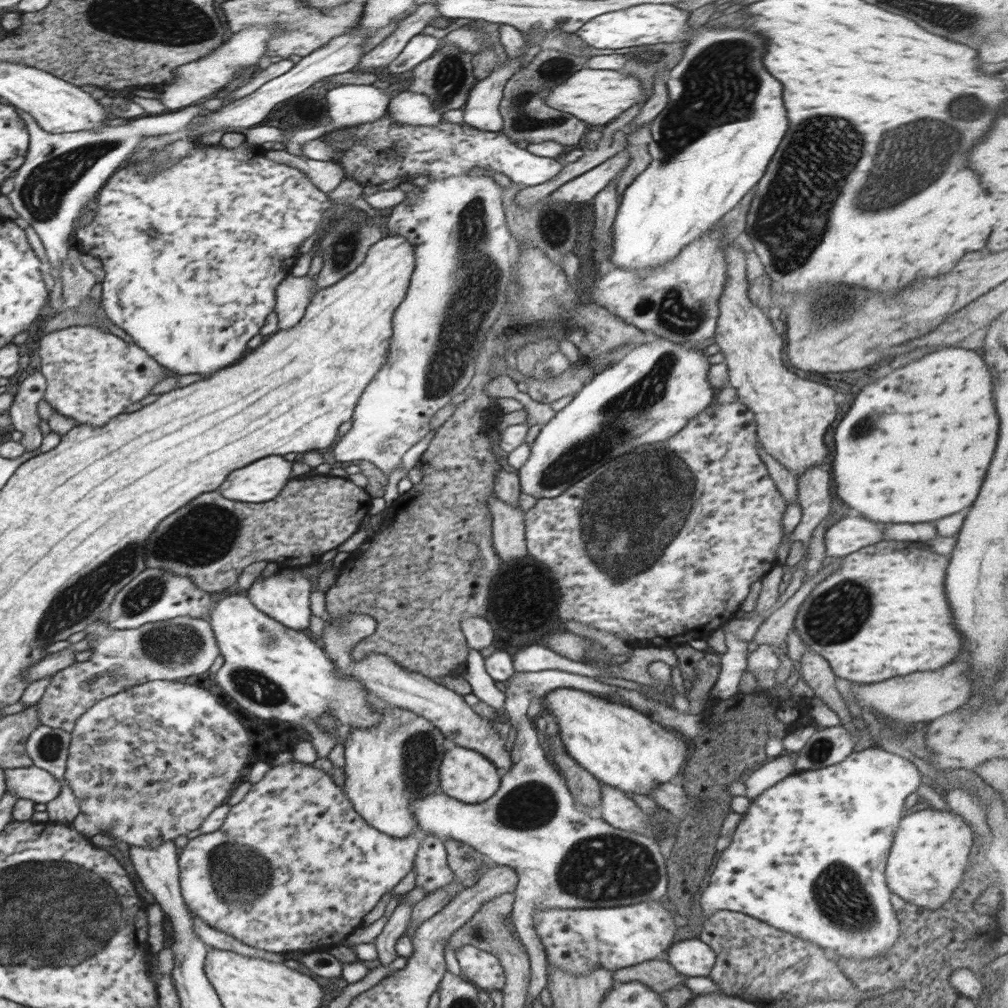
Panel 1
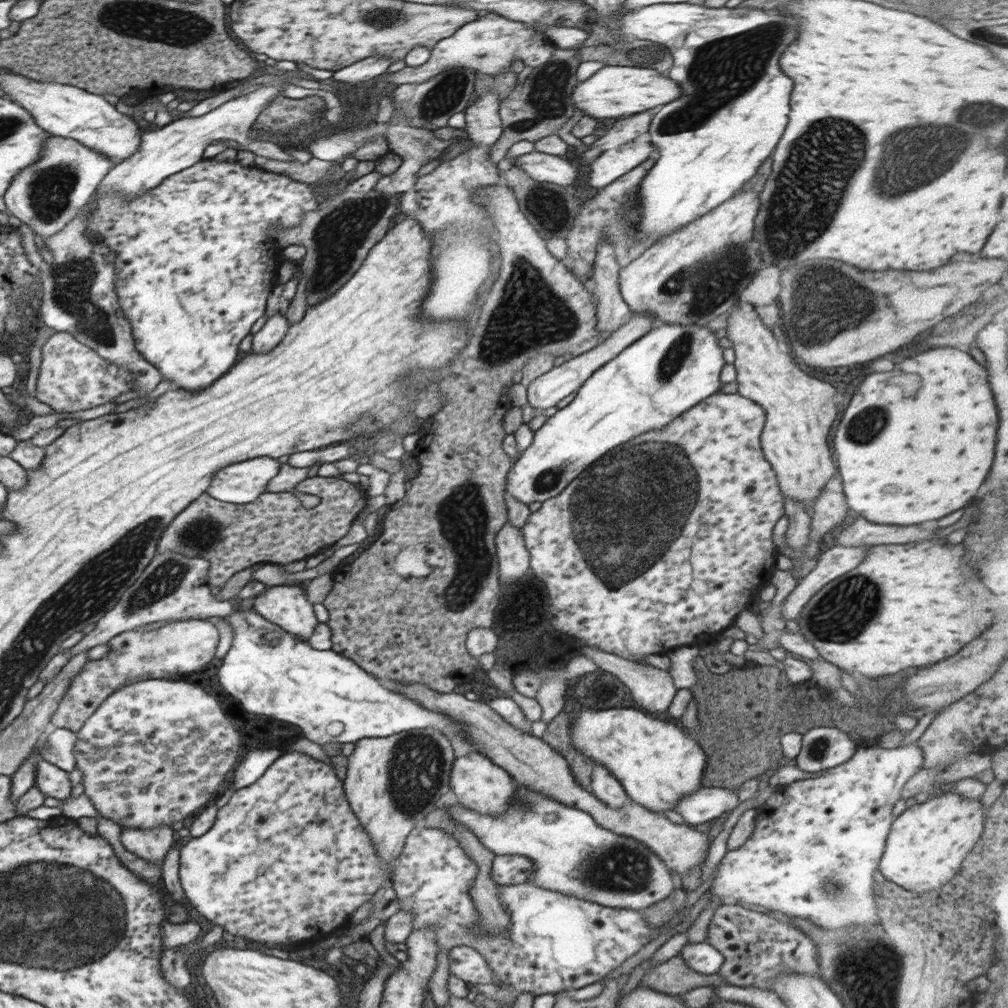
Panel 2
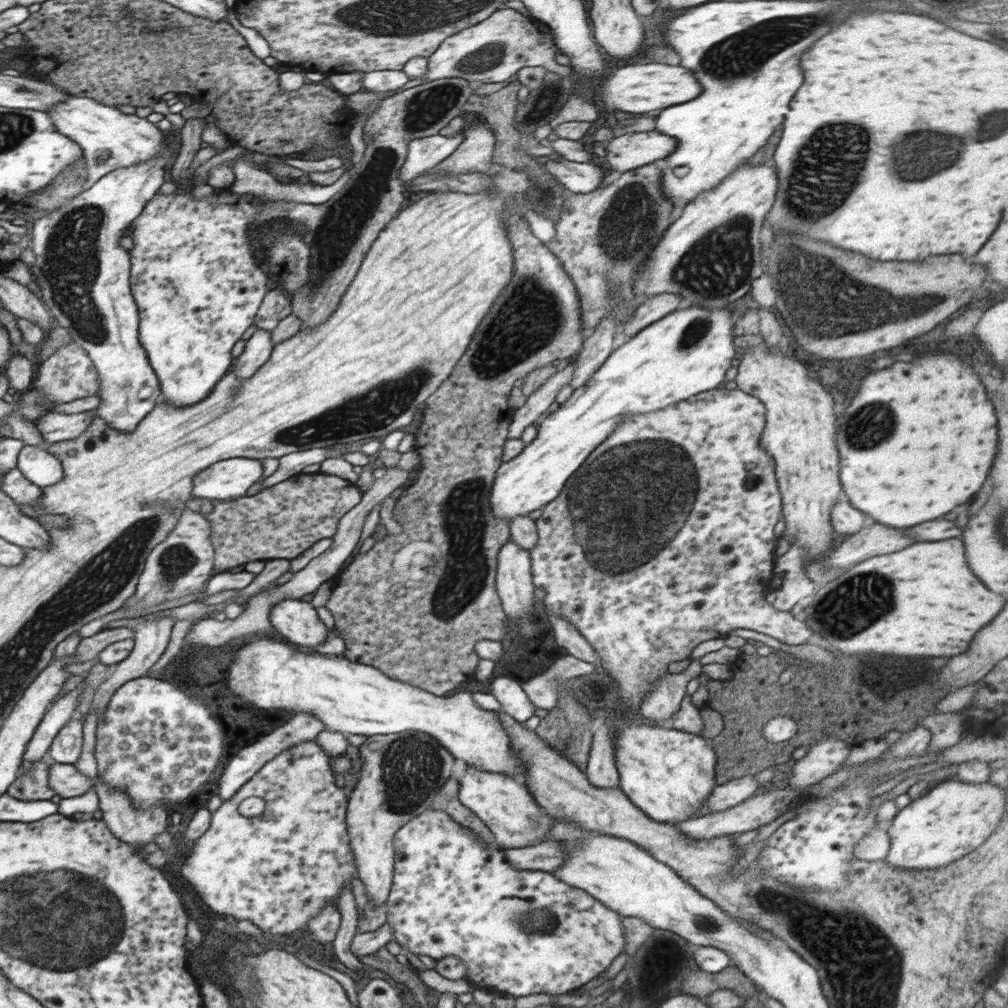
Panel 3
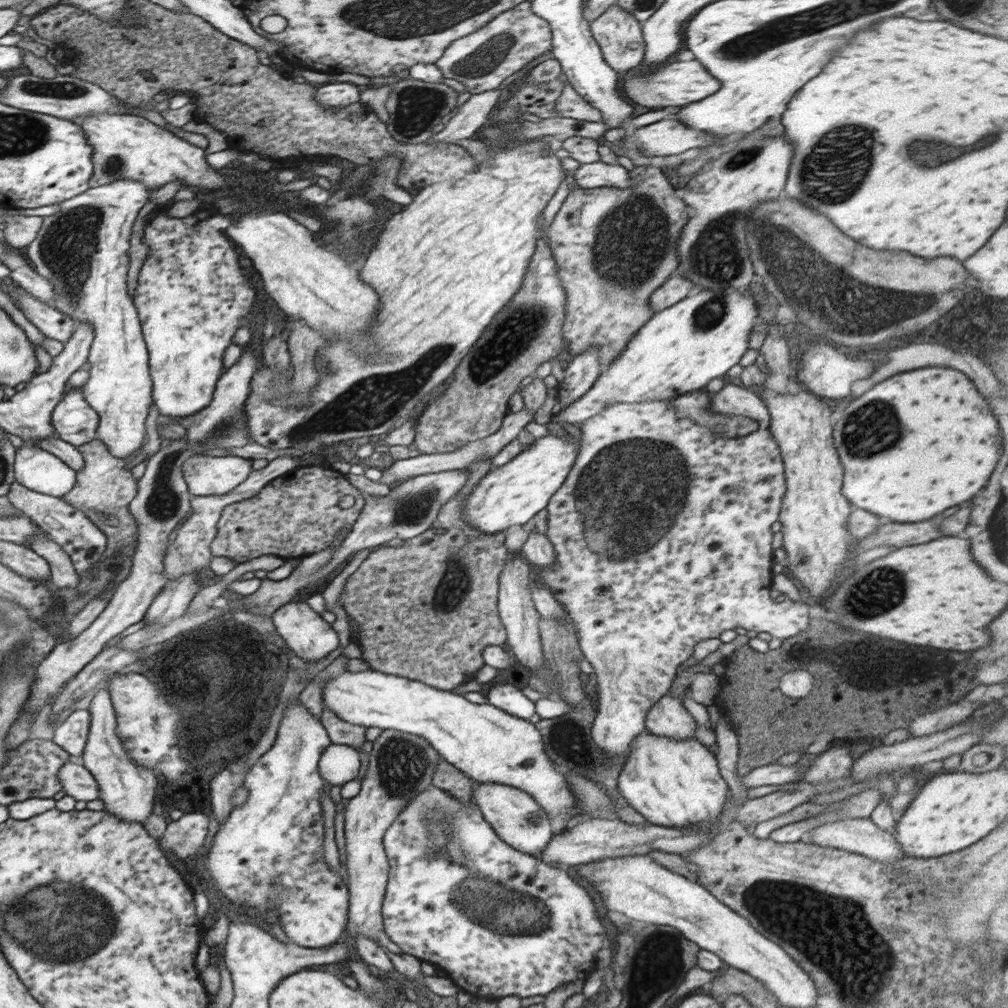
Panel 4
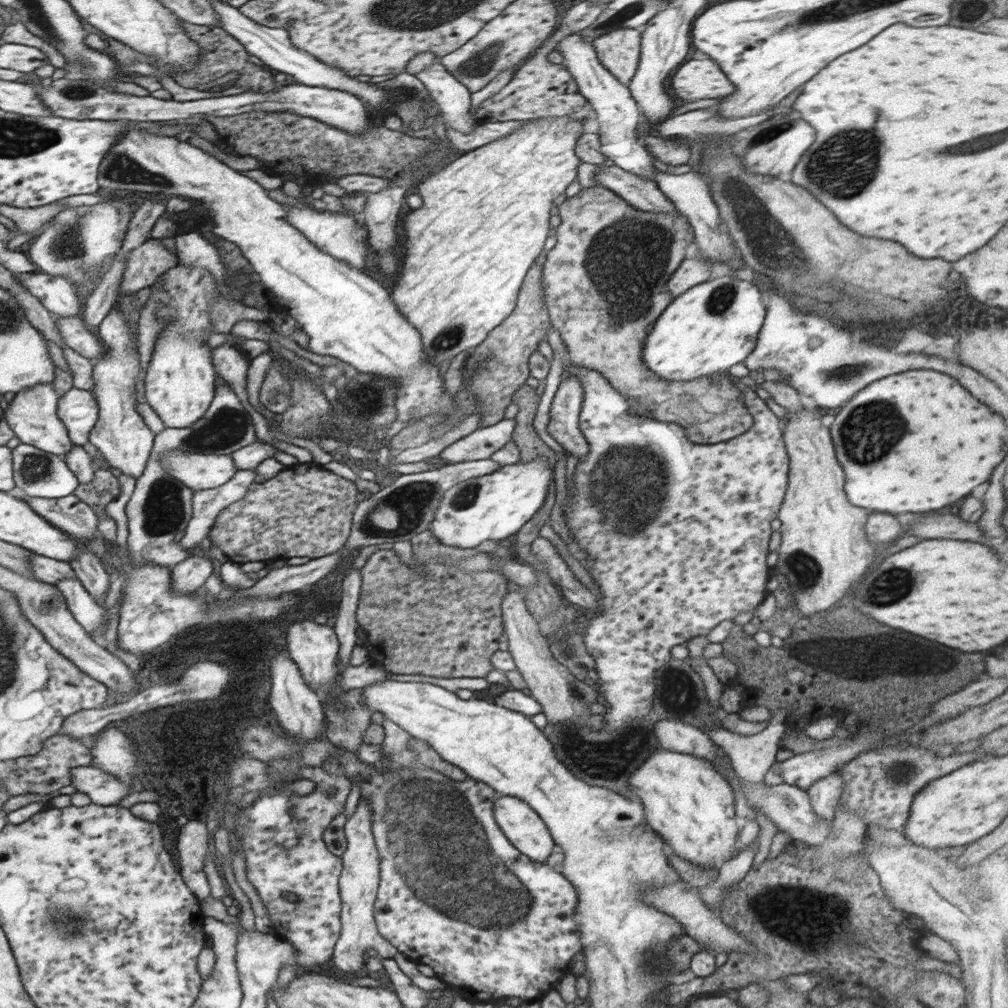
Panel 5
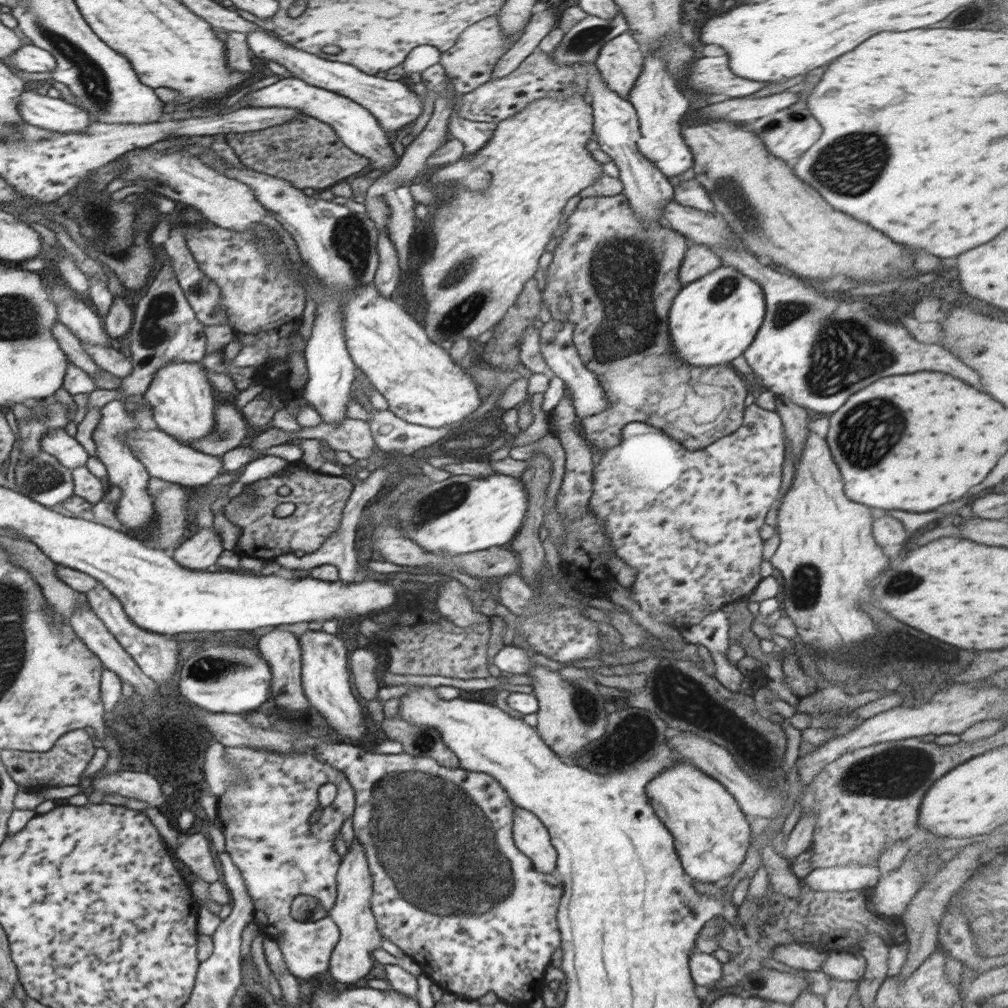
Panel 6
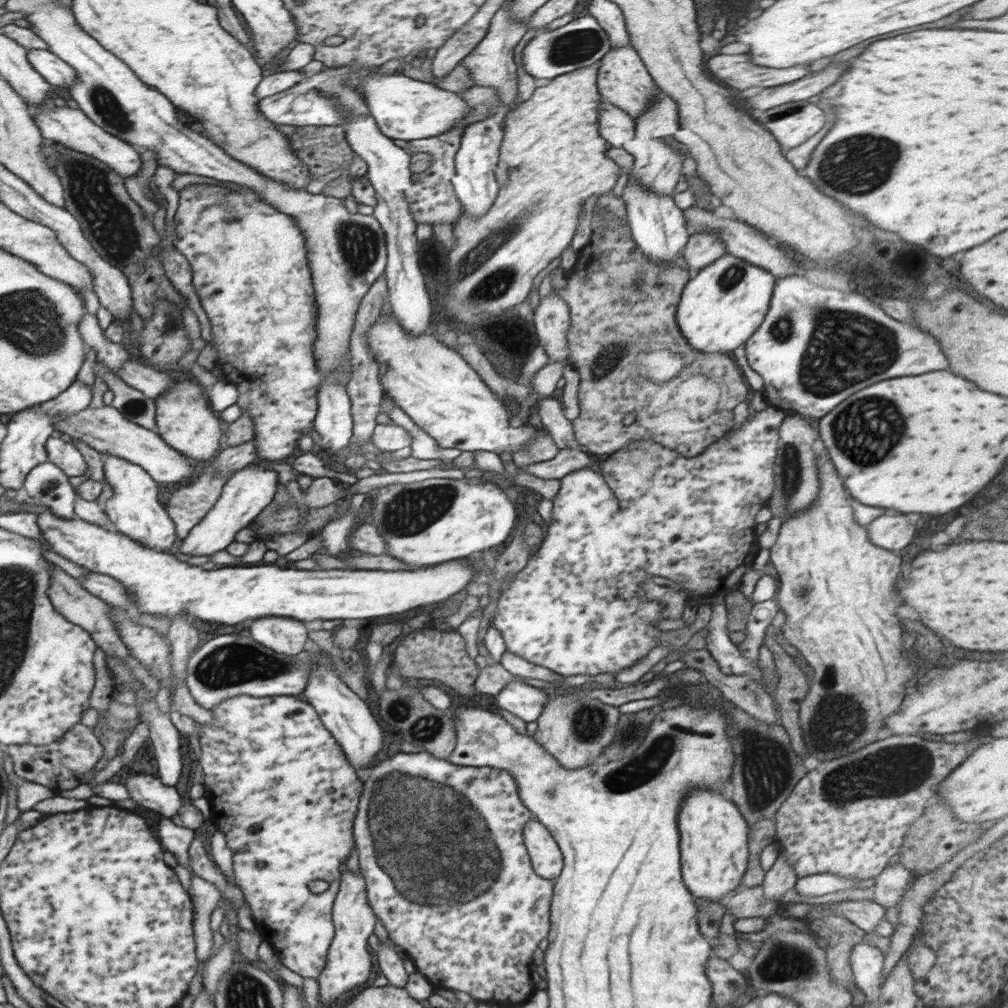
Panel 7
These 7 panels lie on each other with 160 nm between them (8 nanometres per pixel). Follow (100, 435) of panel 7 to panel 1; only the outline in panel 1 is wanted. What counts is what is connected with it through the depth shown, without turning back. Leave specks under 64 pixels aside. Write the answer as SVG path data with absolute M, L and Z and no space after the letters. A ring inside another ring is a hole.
M265 456L230 473L218 491L223 497L243 503L265 503L276 498L294 475L294 462L282 456Z

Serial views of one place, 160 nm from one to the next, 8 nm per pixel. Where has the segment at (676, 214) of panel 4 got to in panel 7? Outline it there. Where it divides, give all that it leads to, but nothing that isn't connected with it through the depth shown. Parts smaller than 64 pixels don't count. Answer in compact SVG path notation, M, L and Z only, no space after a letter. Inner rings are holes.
M604 213L603 224L603 235L592 234L588 243L579 250L577 263L570 269L574 272L582 270L582 278L576 280L578 284L582 282L582 292L577 295L574 290L566 293L565 288L553 289L570 305L582 307L582 336L574 332L572 338L567 338L571 352L569 362L580 374L580 414L572 420L575 439L594 455L611 455L637 440L647 440L661 444L662 448L672 448L686 458L698 456L704 448L732 429L733 409L748 396L744 375L732 355L696 351L680 333L675 314L681 292L690 280L688 273L677 263L663 267L646 258L634 242L629 224L624 219ZM661 349L678 356L678 376L664 382L651 380L644 364L648 353ZM628 413L634 413L634 422L630 426L623 423Z

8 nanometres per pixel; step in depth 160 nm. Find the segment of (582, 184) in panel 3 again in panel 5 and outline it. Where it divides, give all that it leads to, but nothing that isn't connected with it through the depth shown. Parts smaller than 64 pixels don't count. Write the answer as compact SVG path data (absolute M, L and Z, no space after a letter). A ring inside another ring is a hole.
M604 164L595 172L593 179L638 210L649 213L678 213L673 202L666 198L656 182L623 171L619 166Z

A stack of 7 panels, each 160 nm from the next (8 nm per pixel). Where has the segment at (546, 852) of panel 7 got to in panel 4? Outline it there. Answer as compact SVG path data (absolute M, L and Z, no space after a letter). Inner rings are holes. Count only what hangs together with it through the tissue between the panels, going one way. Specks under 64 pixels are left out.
M480 783L472 791L471 798L496 835L515 850L537 857L553 839L549 816L527 792L505 784Z

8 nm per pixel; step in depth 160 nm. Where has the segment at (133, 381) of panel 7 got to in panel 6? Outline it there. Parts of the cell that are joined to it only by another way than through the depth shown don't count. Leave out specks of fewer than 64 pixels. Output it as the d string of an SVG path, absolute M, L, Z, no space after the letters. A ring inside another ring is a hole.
M86 342L82 343L82 347L88 355L92 356L92 361L102 371L114 375L119 380L130 376L134 370L131 358L126 358L120 351L102 348L102 346L96 346L96 344L86 344Z

